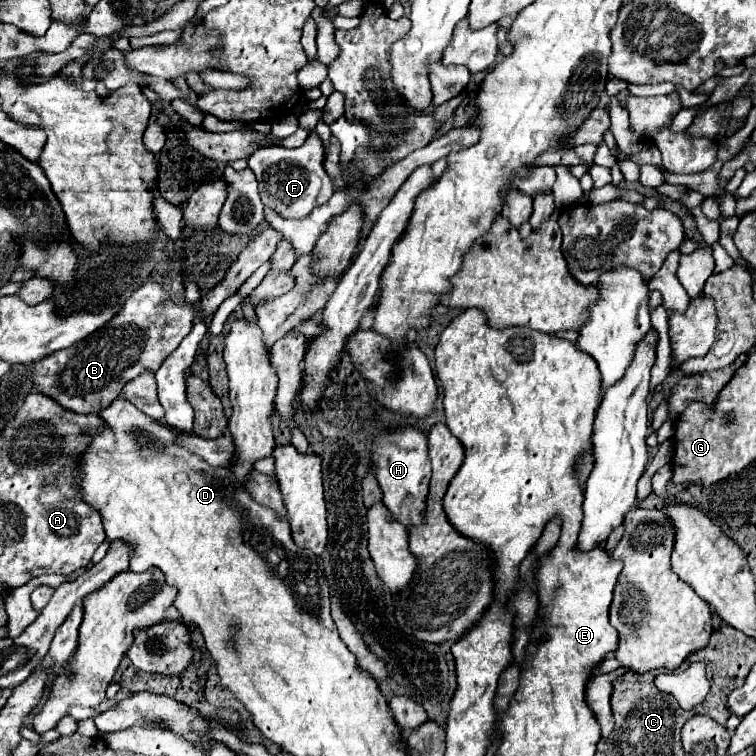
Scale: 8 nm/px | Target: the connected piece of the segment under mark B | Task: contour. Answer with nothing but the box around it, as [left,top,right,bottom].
[26,284,196,414]

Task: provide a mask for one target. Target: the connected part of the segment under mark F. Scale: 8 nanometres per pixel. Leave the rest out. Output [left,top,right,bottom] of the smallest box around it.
[248,132,334,218]

